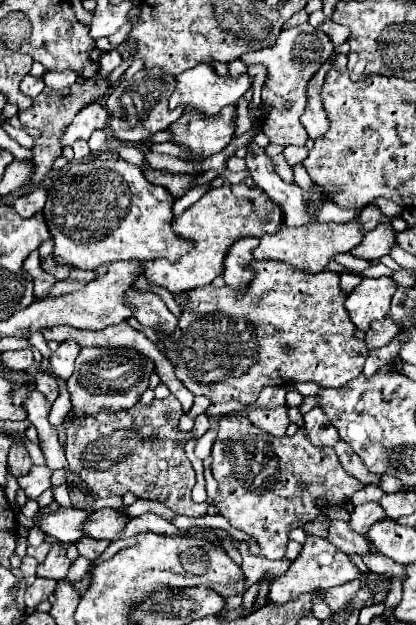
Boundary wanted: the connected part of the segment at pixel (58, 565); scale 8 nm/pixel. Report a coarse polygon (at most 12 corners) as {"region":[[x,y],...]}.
{"region":[[54,542],[38,566],[40,578],[64,580],[70,570],[66,546]]}

